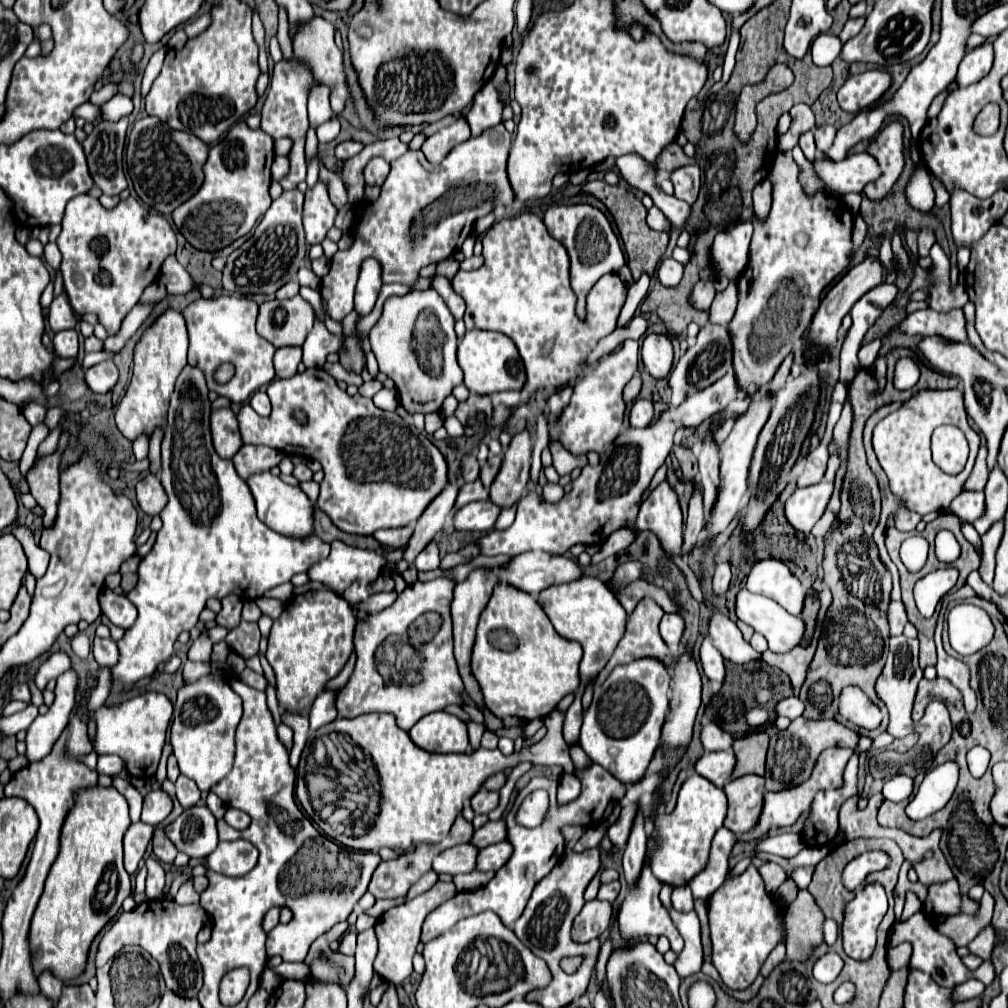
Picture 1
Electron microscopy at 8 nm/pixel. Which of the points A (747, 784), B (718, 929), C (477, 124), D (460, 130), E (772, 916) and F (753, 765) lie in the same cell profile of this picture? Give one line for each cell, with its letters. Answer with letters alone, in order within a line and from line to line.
A
B E
C
D
F

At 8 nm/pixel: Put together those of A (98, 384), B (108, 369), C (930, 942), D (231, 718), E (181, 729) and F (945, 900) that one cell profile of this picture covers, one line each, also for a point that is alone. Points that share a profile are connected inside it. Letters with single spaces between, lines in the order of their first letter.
A B
C
D E
F

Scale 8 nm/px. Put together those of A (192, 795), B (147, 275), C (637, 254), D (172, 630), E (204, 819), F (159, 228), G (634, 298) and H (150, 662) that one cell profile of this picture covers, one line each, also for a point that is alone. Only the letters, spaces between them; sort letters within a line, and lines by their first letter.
A
B F
C
D H
E
G

